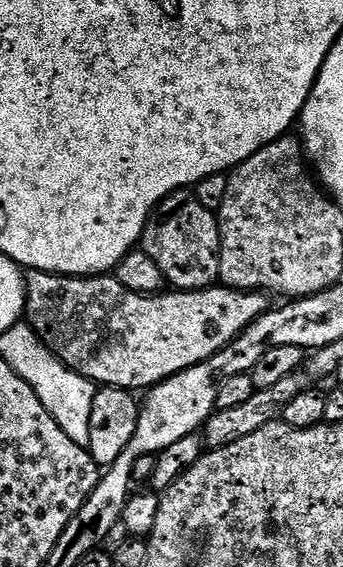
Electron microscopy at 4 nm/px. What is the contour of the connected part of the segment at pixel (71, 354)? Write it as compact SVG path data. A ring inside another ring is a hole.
M32 269L24 274L24 285L25 319L43 344L82 377L88 377L90 381L103 387L115 386L128 391L150 390L151 386L159 385L165 379L199 365L202 361L208 361L239 338L269 308L268 294L263 291L212 287L192 293L134 293L121 287L120 281L113 275L69 277Z

